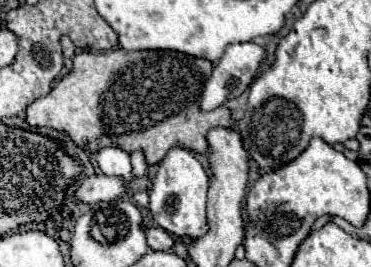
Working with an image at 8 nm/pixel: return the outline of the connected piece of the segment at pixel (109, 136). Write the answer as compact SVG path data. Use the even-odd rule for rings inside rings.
M114 49L114 51L102 51L102 53L82 51L74 55L72 71L64 75L46 97L40 97L26 107L26 121L34 129L48 127L48 129L62 131L70 137L74 145L92 153L112 145L118 145L126 153L142 151L148 165L160 163L172 145L190 149L194 153L206 153L208 143L206 143L204 125L206 125L206 131L216 125L232 127L228 109L222 107L222 109L204 113L198 107L200 91L206 79L210 77L210 73L212 73L210 61L188 57L178 51L128 51L128 49Z

